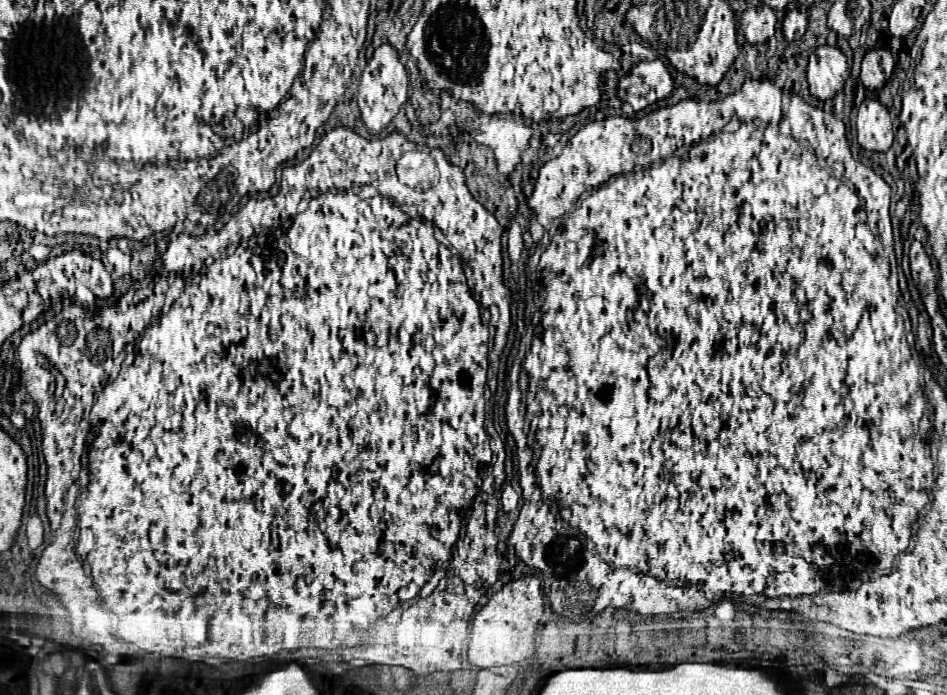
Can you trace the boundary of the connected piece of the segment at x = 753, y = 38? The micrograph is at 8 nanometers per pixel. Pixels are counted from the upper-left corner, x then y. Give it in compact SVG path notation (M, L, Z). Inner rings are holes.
M770 6L746 8L740 18L740 28L748 44L762 44L775 37L776 14Z

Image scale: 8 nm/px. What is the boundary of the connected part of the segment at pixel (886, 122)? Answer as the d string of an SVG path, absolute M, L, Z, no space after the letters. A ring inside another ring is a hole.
M866 98L858 108L856 132L858 132L858 144L864 150L886 152L892 146L894 138L888 110L878 100Z

